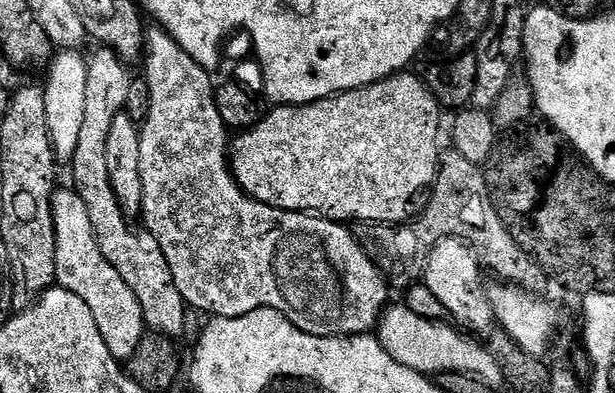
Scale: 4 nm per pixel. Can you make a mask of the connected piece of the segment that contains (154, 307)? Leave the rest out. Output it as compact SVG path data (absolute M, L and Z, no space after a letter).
M105 47L95 48L94 54L88 57L88 83L84 90L84 123L80 123L80 143L76 143L74 160L73 188L77 189L84 208L88 211L88 220L92 223L92 231L96 235L96 243L108 259L108 263L116 269L120 279L132 287L132 295L140 303L142 318L146 320L146 329L162 333L165 337L178 339L186 329L186 300L176 291L176 283L160 251L160 243L144 227L130 225L131 218L123 212L112 185L108 179L108 131L112 119L126 108L128 87L132 80L127 62Z

